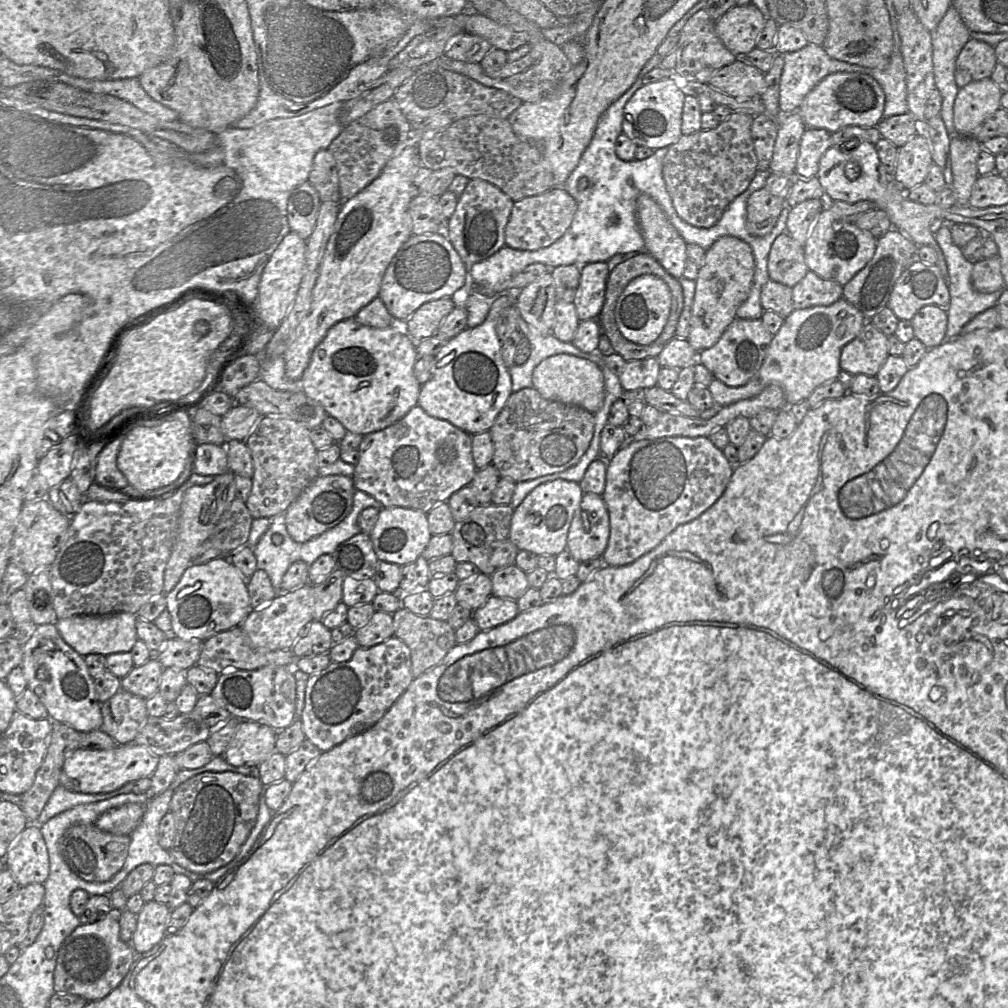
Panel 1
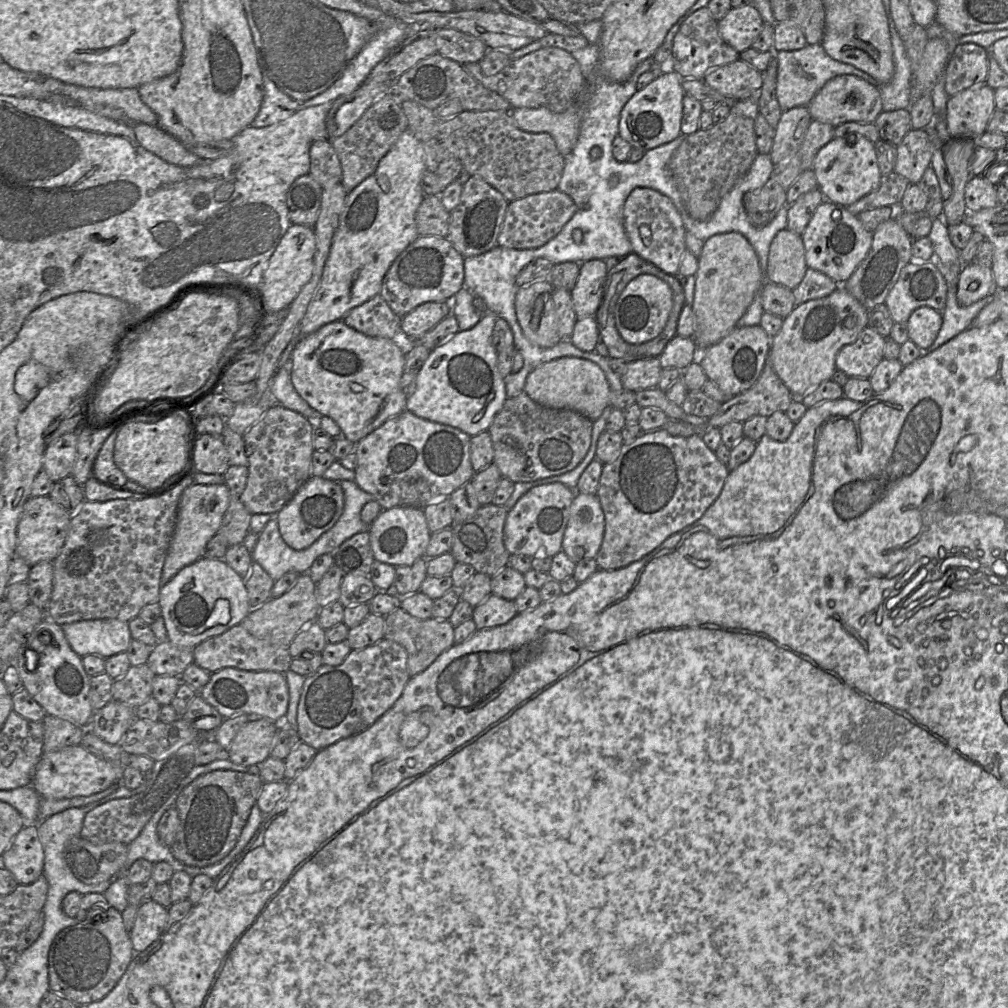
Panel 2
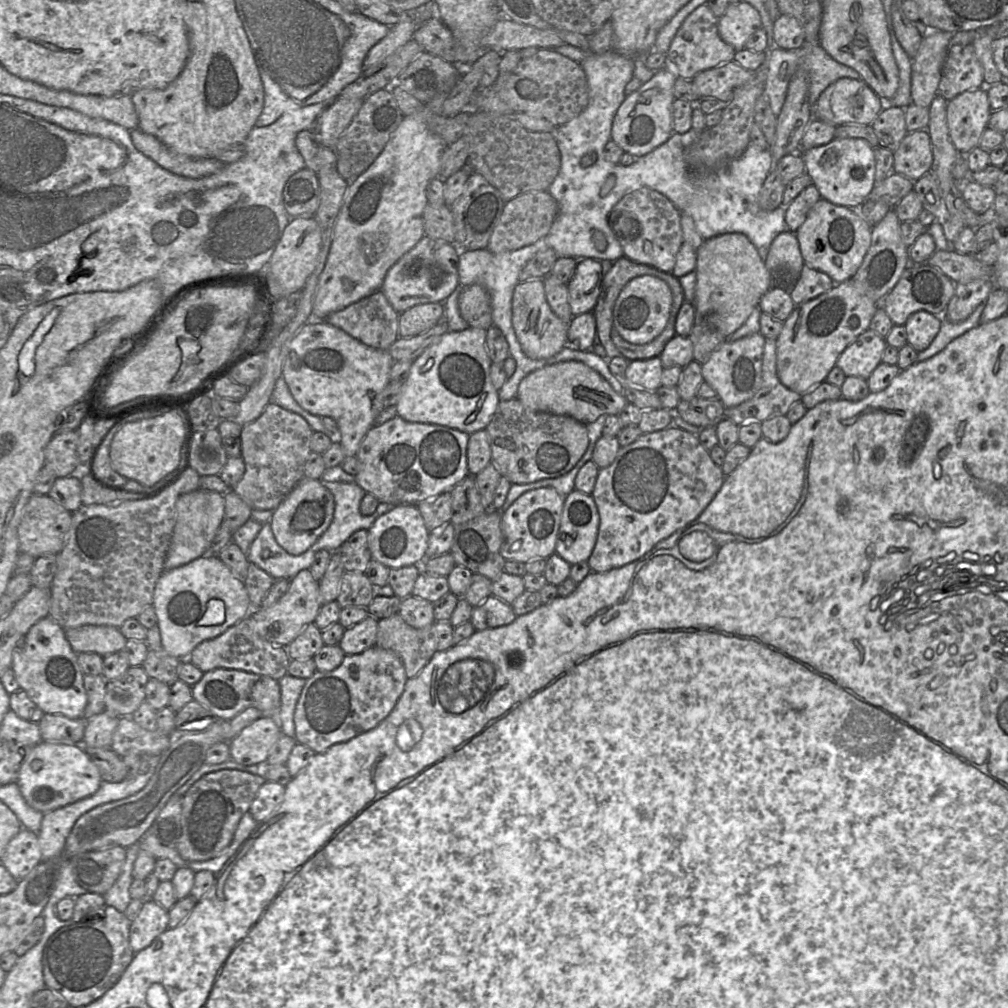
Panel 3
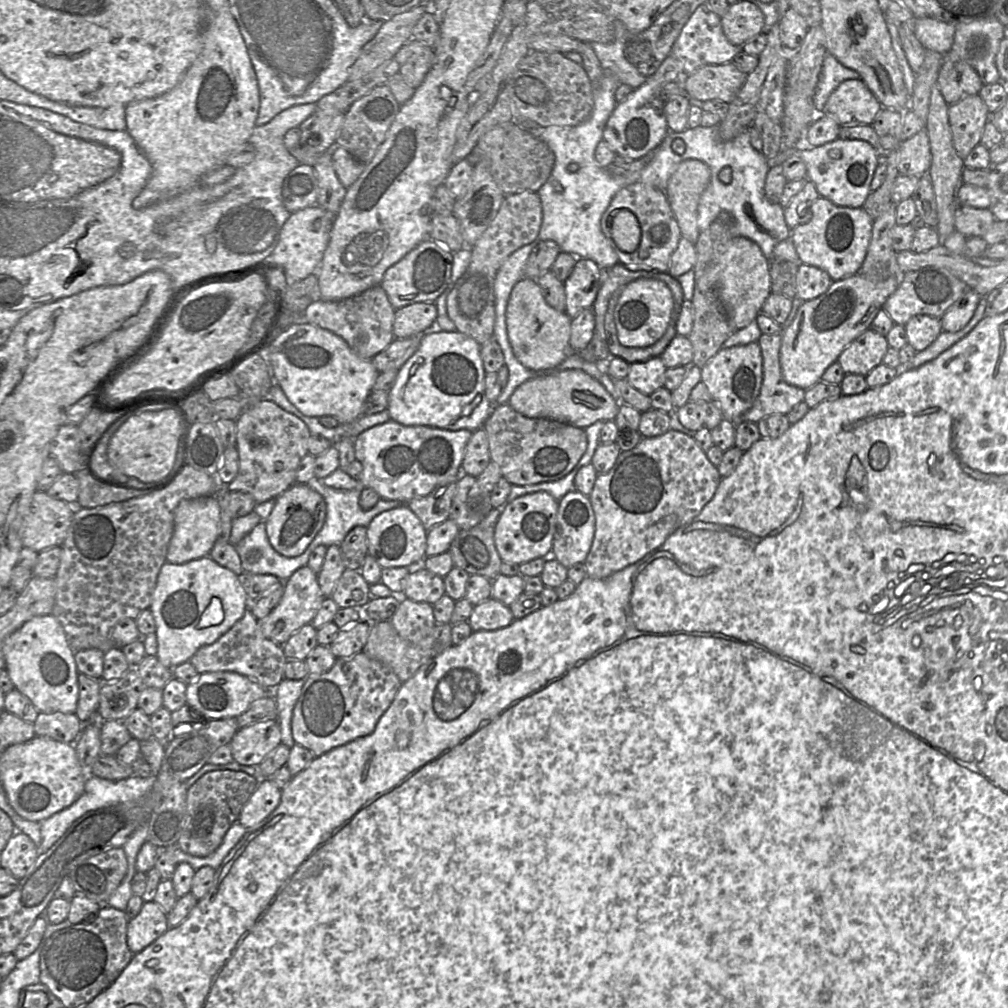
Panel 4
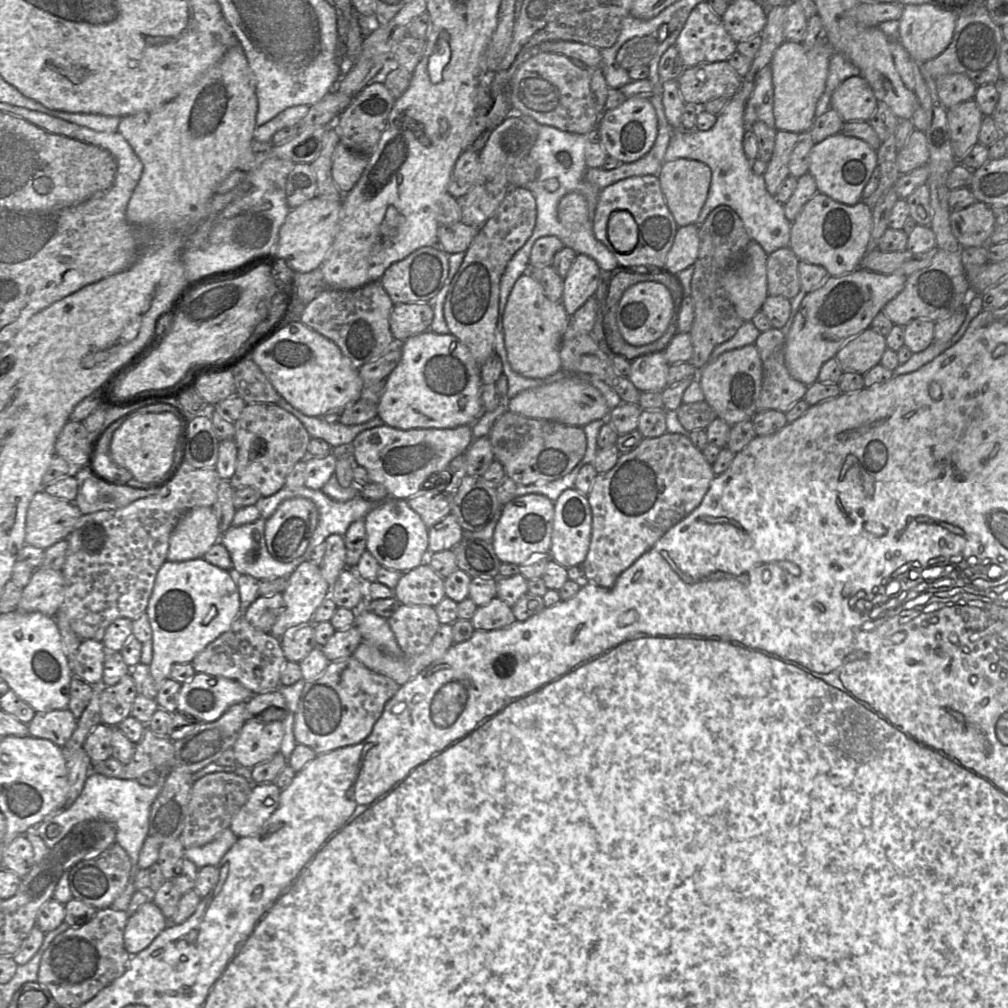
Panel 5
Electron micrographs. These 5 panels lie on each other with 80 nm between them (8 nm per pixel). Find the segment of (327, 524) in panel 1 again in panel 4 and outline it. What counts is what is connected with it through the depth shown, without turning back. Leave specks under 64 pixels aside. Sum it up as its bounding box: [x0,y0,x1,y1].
[264,484,325,557]

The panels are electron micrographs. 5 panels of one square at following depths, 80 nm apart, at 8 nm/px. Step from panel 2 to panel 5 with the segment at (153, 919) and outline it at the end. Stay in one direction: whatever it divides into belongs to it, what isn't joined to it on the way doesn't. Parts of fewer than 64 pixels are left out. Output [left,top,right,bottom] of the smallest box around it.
[124,900,169,955]

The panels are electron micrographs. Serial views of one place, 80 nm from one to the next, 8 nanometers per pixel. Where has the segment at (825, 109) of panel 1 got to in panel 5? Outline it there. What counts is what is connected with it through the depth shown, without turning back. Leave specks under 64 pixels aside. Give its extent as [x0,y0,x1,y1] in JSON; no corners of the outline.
[831,75,878,122]

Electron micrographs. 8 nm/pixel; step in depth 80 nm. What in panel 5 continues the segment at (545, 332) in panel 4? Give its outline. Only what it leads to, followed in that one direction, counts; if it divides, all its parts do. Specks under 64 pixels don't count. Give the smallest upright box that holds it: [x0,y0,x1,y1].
[503,274,571,379]

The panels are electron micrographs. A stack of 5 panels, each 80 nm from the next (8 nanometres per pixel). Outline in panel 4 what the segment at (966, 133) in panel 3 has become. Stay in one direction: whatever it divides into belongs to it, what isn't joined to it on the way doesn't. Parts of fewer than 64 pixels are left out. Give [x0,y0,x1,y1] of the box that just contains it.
[948,94,990,158]

